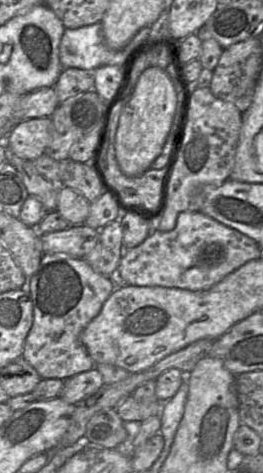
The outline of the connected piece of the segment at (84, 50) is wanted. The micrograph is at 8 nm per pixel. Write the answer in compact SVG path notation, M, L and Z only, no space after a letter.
M101 22L76 29L66 28L59 43L63 69L94 71L105 65L120 66L131 52L131 49L110 49L104 41Z

